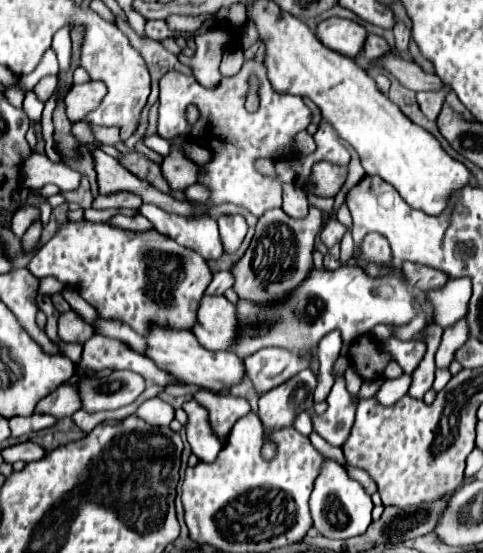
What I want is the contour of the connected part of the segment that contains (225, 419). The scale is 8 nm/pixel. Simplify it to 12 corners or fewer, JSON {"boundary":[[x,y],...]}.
{"boundary":[[207,389],[193,399],[209,411],[217,437],[251,411],[245,399]]}

